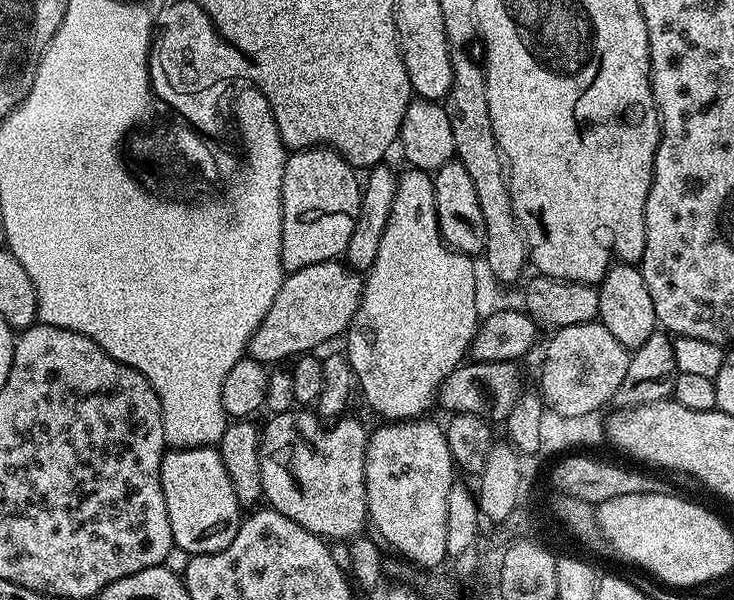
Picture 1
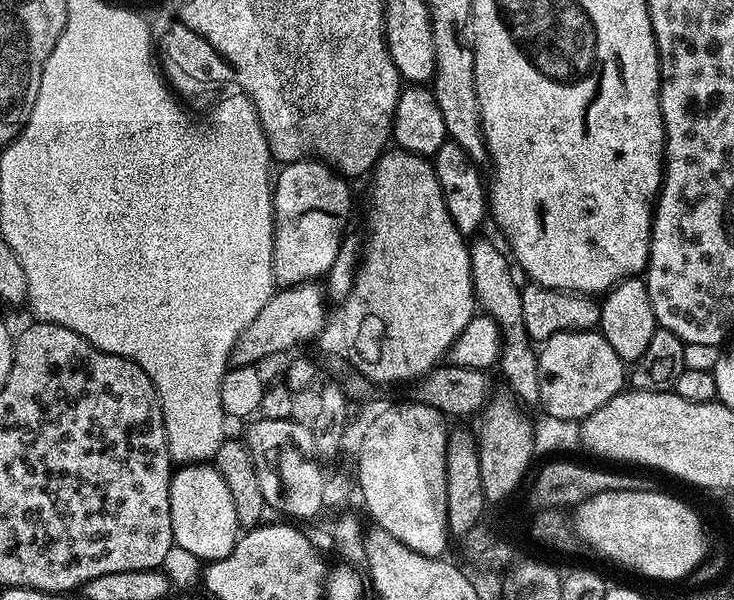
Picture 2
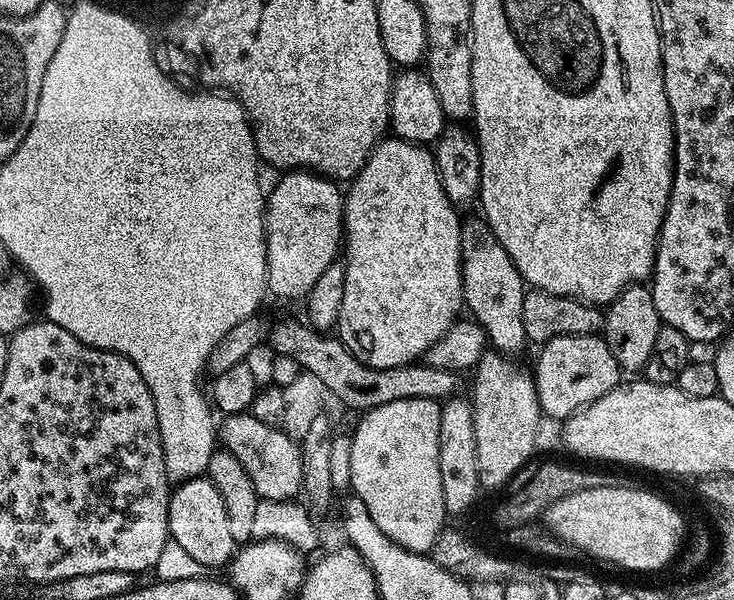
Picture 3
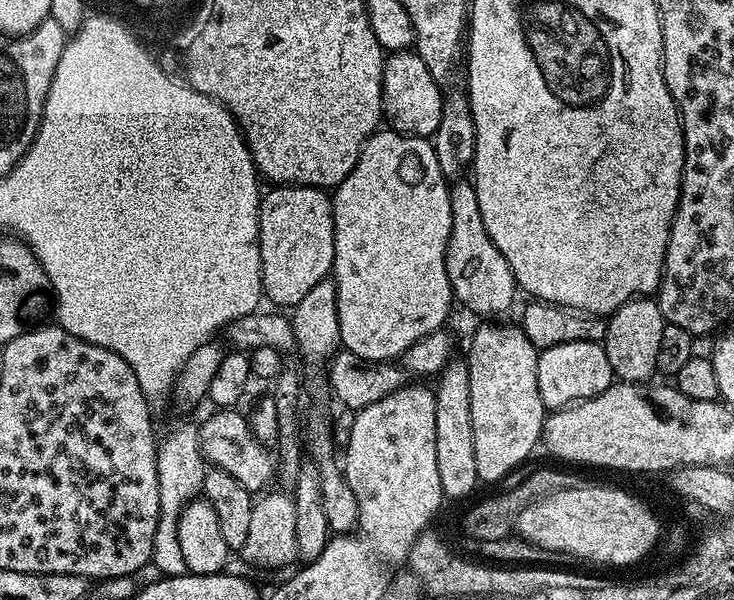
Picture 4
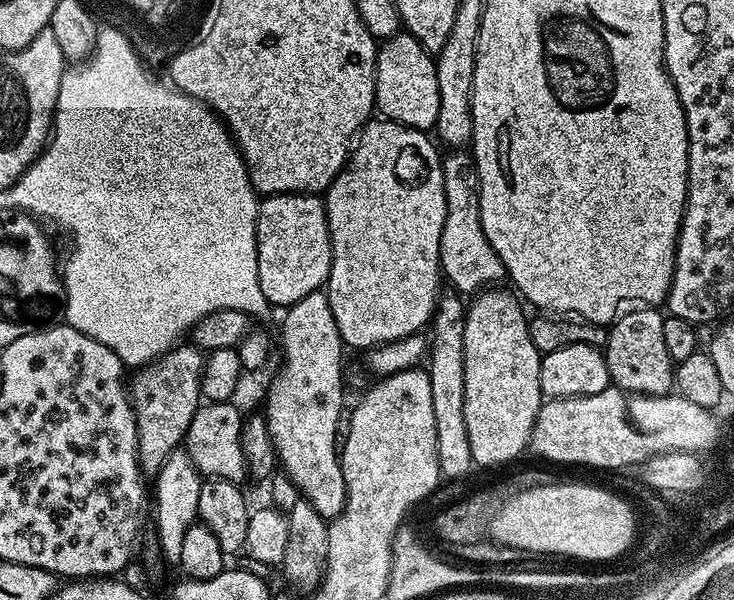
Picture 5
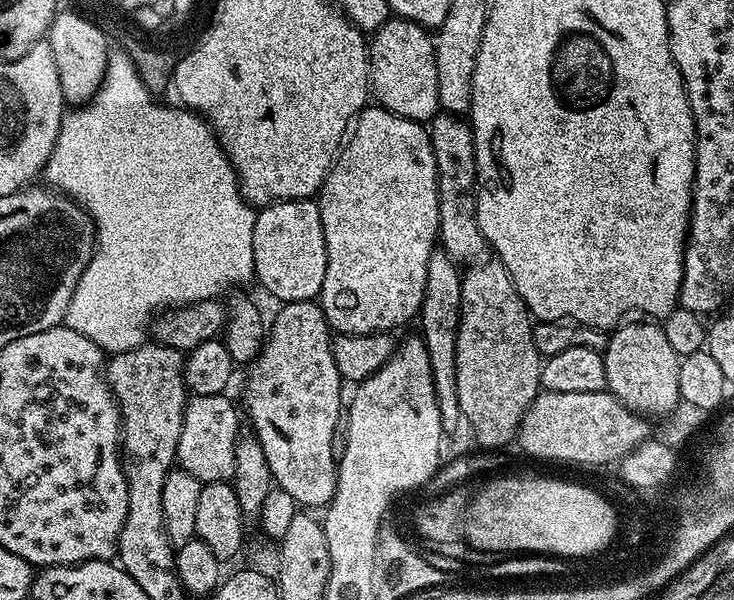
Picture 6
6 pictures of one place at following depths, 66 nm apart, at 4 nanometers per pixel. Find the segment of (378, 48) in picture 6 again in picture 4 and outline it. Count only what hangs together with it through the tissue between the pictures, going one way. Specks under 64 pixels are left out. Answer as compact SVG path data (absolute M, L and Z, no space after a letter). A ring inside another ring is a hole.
M414 50L391 53L384 62L384 81L382 82L383 119L390 123L391 131L402 132L405 136L430 138L442 122L442 106L445 93L441 85L426 70L426 62Z

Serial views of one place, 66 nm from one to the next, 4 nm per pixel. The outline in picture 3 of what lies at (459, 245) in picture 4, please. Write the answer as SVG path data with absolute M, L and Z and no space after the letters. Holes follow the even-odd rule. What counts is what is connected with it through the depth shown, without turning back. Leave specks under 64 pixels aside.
M476 218L463 225L460 233L460 269L462 270L462 286L464 287L464 306L470 313L471 319L482 325L488 334L491 347L500 354L512 354L508 352L520 352L526 347L524 327L522 326L522 302L526 285L520 276L519 270L514 266L510 254L506 254L503 246L496 241L495 236L488 231L483 219Z

